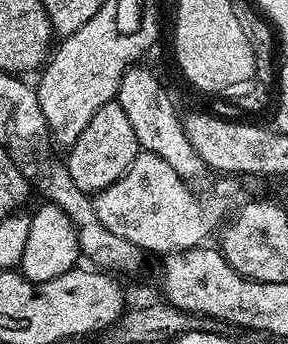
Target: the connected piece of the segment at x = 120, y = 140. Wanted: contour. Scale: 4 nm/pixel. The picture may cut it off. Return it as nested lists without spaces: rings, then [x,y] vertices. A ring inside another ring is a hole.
[[[116,102],[99,106],[91,122],[87,122],[87,126],[84,127],[83,134],[79,134],[79,138],[75,138],[75,142],[68,145],[67,167],[71,174],[71,182],[75,182],[75,186],[79,186],[79,190],[84,192],[101,192],[114,184],[129,169],[138,151],[135,130],[131,130],[131,122],[127,114],[123,114],[123,106]]]

